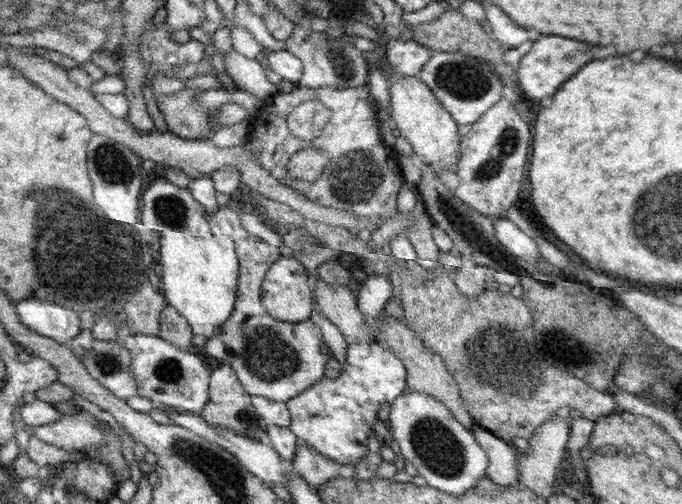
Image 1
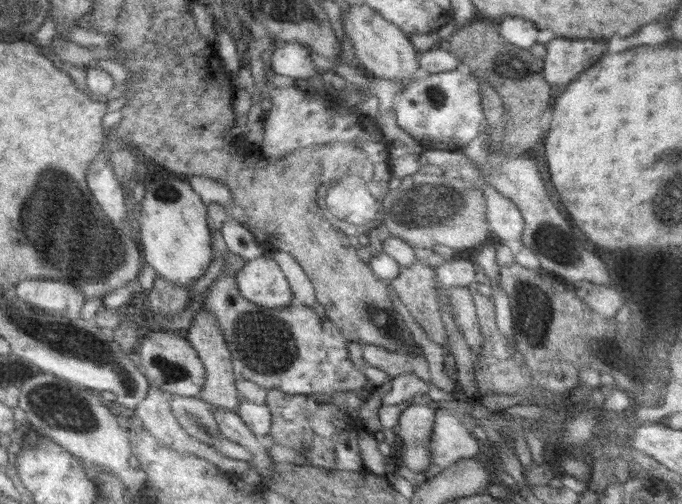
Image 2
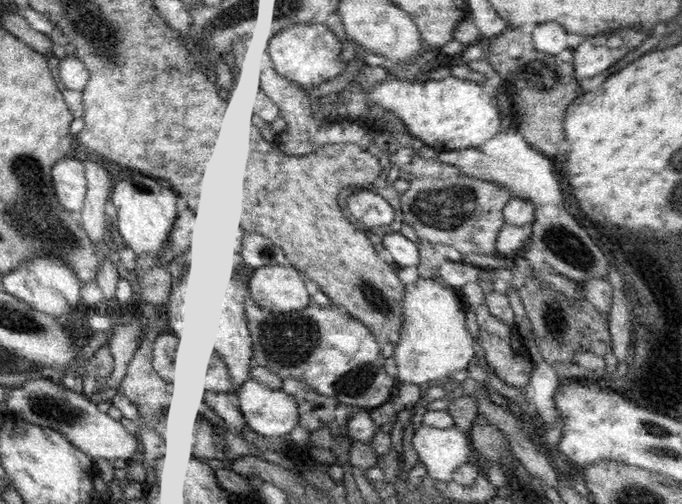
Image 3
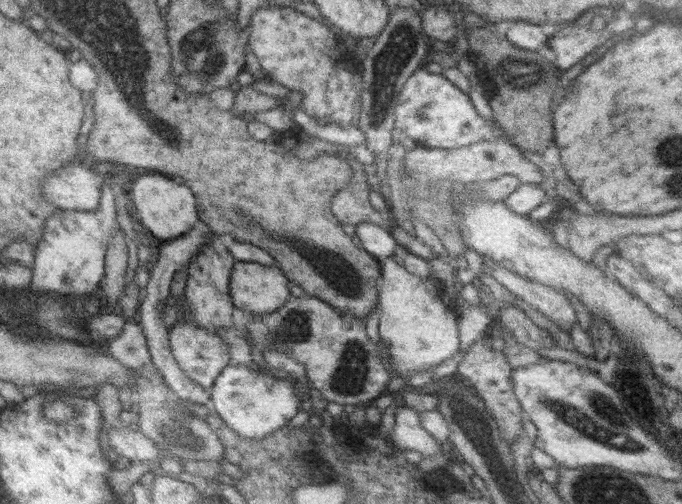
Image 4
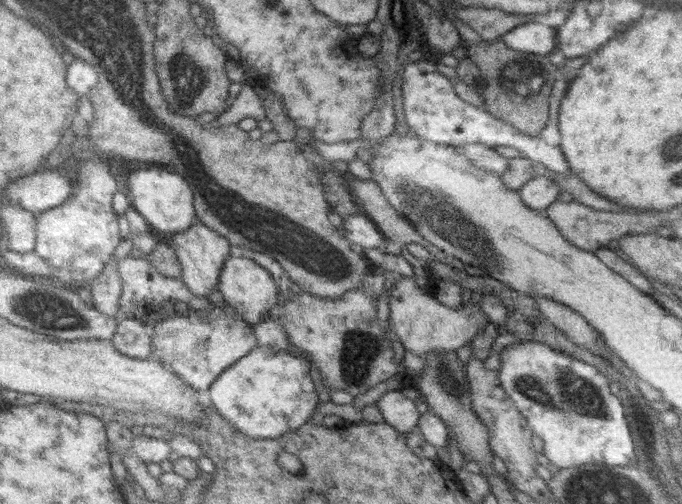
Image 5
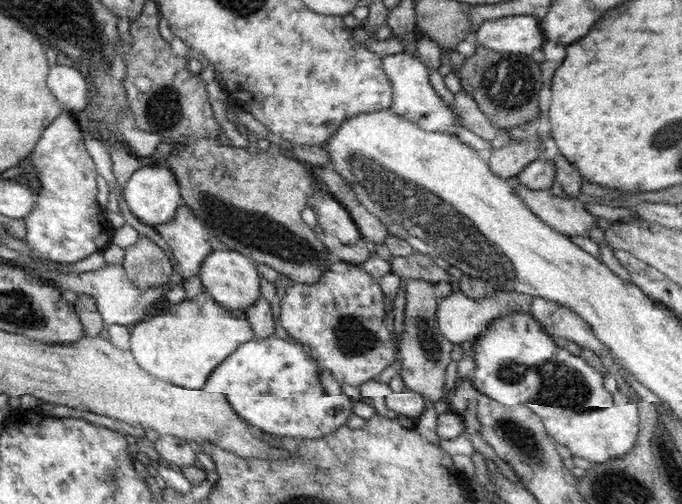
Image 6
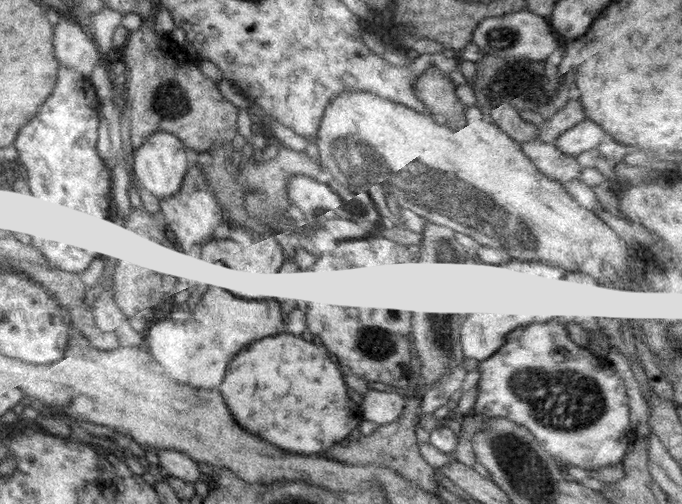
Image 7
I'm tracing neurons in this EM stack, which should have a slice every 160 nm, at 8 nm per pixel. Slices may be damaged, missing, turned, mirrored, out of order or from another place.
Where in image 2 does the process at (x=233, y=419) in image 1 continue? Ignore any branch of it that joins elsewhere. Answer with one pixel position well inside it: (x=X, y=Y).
(x=220, y=391)

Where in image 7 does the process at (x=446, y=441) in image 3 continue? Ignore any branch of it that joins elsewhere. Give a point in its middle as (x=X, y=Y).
(x=380, y=407)

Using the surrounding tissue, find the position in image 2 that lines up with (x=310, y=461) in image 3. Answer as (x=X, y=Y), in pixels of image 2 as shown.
(x=296, y=459)

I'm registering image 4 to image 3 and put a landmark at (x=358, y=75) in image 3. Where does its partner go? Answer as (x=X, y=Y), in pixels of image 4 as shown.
(x=345, y=73)

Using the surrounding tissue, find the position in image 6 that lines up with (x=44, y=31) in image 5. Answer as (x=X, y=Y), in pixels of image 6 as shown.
(x=28, y=37)

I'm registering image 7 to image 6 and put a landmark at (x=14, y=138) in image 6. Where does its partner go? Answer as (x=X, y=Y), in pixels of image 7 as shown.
(x=20, y=117)

